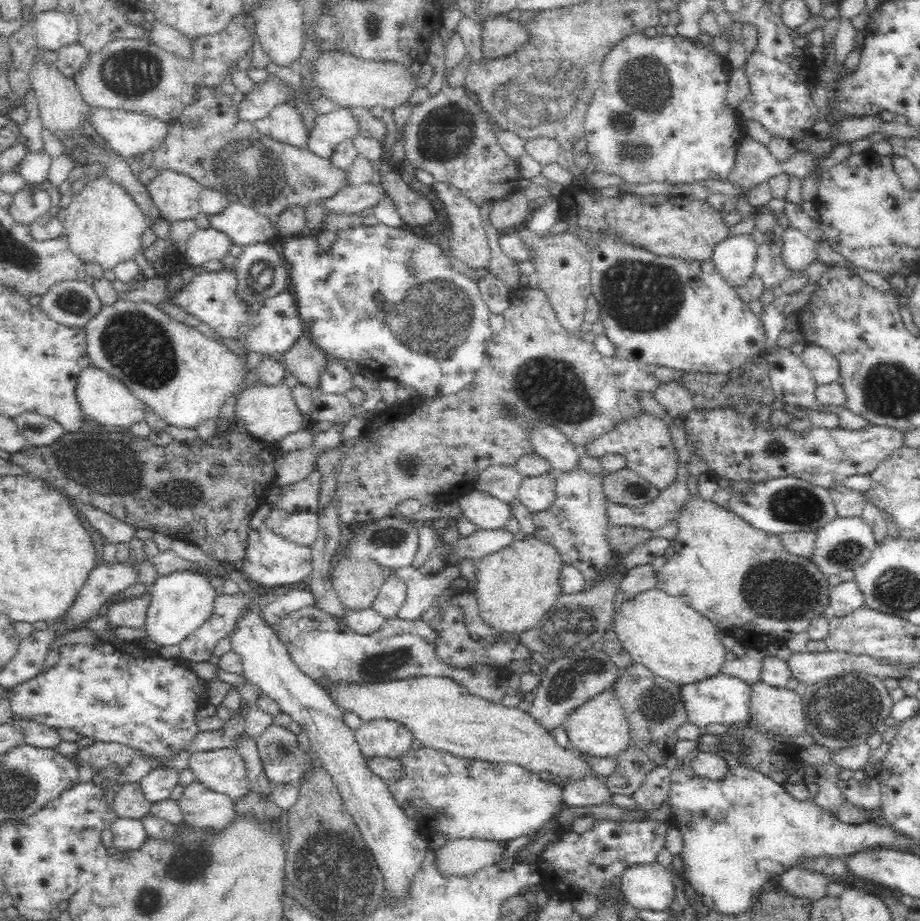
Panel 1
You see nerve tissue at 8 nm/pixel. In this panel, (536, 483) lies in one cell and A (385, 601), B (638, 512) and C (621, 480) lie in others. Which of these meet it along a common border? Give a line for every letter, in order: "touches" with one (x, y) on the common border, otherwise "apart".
A: apart
B: apart
C: apart

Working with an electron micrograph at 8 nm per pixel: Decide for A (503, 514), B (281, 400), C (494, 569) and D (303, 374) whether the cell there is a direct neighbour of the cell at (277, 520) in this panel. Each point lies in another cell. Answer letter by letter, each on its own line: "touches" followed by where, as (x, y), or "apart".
A: apart
B: apart
C: apart
D: apart

